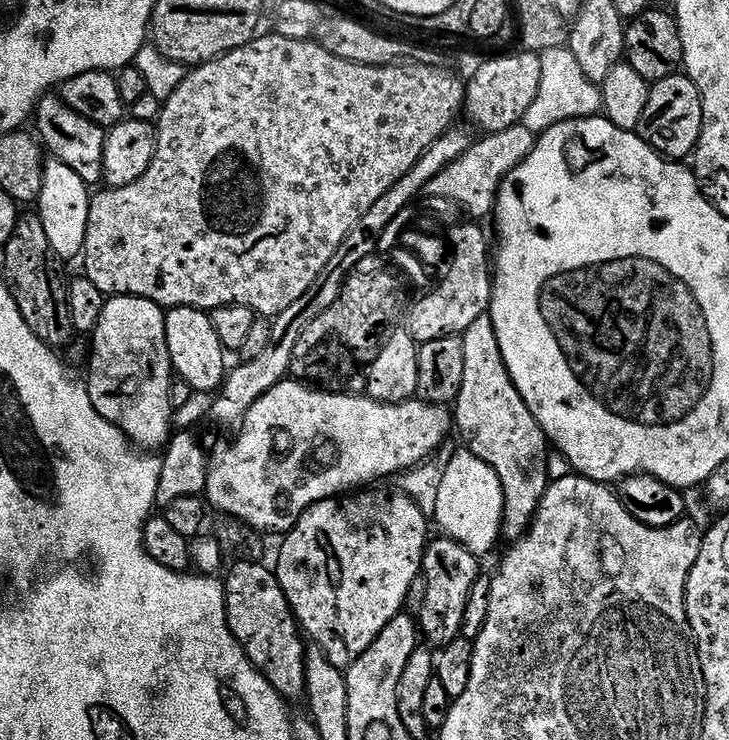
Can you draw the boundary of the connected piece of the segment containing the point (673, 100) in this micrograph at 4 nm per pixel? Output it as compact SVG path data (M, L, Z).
M687 74L667 76L655 81L648 89L646 110L642 110L642 118L638 134L651 148L655 148L665 158L691 157L700 142L704 129L702 114L702 98L698 94L698 86Z

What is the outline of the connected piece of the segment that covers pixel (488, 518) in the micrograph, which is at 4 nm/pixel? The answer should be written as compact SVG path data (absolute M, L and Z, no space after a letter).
M470 450L458 453L448 465L443 465L433 515L447 539L466 546L477 558L484 558L502 534L504 487L500 475Z

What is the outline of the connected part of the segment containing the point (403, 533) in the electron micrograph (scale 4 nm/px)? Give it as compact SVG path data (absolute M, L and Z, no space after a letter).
M384 486L377 488L380 488L377 492L360 490L355 494L341 494L331 500L323 500L317 504L312 504L301 516L296 518L296 523L287 529L286 535L283 537L283 539L285 538L284 545L279 545L278 548L280 561L275 572L276 579L280 581L282 590L286 594L288 606L292 609L293 616L296 617L299 627L306 633L307 639L313 645L320 647L324 651L325 658L334 667L341 670L347 670L363 652L370 650L370 646L379 638L382 630L389 628L393 618L405 611L404 603L407 602L408 595L412 592L412 583L415 580L417 583L418 577L421 575L424 562L424 546L430 536L428 524L424 521L427 520L426 513L416 505L416 501L411 496L400 490L387 492Z

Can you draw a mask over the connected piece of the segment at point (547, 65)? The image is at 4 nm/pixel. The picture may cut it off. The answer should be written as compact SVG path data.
M571 47L550 48L540 56L542 78L538 82L538 94L526 110L523 125L532 134L543 134L554 124L564 120L581 120L587 116L597 115L602 108L601 89L586 74L582 74L582 66L578 66L578 58L574 58Z

